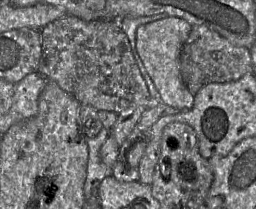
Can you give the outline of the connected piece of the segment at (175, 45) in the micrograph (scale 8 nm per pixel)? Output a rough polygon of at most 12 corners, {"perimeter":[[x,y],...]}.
{"perimeter":[[166,16],[138,26],[136,51],[163,103],[189,110],[180,52],[192,26]]}

